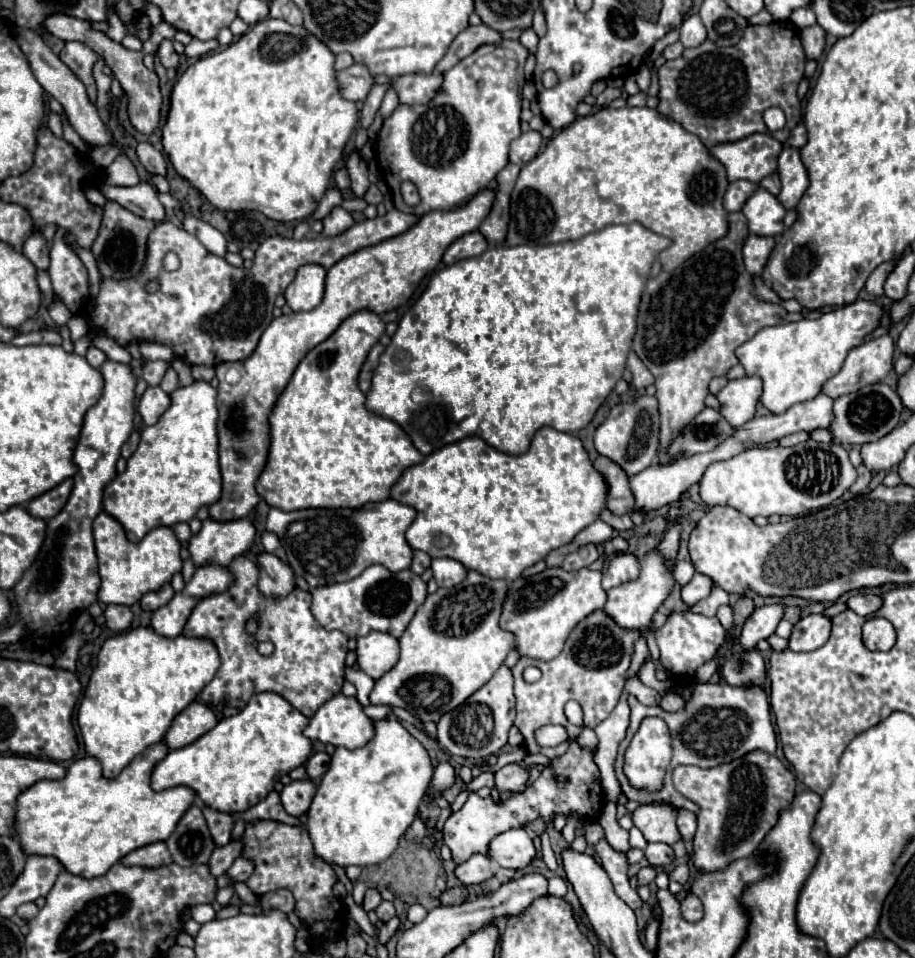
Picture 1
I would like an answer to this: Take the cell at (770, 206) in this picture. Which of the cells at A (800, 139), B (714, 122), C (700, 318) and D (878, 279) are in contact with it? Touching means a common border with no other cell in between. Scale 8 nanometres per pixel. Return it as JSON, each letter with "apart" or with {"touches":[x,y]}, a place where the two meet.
{"A":"apart","B":"apart","C":{"touches":[746,221]},"D":"apart"}

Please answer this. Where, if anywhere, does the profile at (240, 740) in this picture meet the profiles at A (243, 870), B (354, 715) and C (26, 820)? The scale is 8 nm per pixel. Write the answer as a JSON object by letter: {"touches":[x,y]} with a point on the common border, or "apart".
{"A":"apart","B":{"touches":[306,735]},"C":{"touches":[169,787]}}

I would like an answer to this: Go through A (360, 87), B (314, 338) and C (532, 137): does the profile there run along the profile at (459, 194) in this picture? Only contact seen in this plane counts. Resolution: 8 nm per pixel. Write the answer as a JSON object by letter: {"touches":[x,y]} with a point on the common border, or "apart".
{"A":"apart","B":{"touches":[454,207]},"C":{"touches":[509,146]}}

